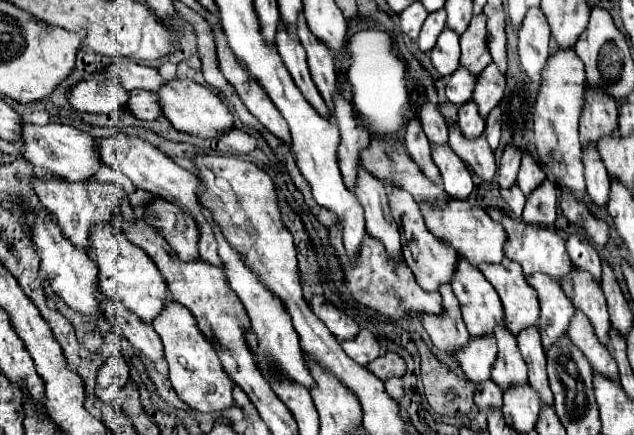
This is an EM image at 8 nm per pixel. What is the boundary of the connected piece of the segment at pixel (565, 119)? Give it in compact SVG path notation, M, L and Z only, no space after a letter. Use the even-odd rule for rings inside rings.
M555 47L543 67L541 87L535 103L535 145L537 159L547 165L547 175L557 183L565 185L571 193L585 191L583 163L581 163L581 143L579 143L579 117L583 111L583 91L585 91L585 69L577 53L571 49Z

